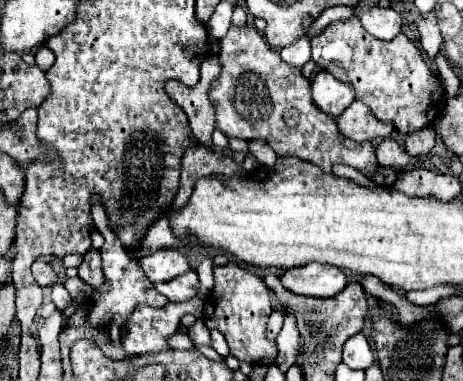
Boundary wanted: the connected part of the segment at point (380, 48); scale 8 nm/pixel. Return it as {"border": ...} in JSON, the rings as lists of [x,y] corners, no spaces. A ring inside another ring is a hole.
{"border":[[[357,17],[329,25],[321,35],[311,39],[311,61],[335,79],[355,87],[355,99],[363,101],[379,121],[393,123],[395,131],[407,135],[431,125],[445,107],[445,89],[441,79],[431,71],[413,41],[399,33],[391,41],[371,37]]]}

